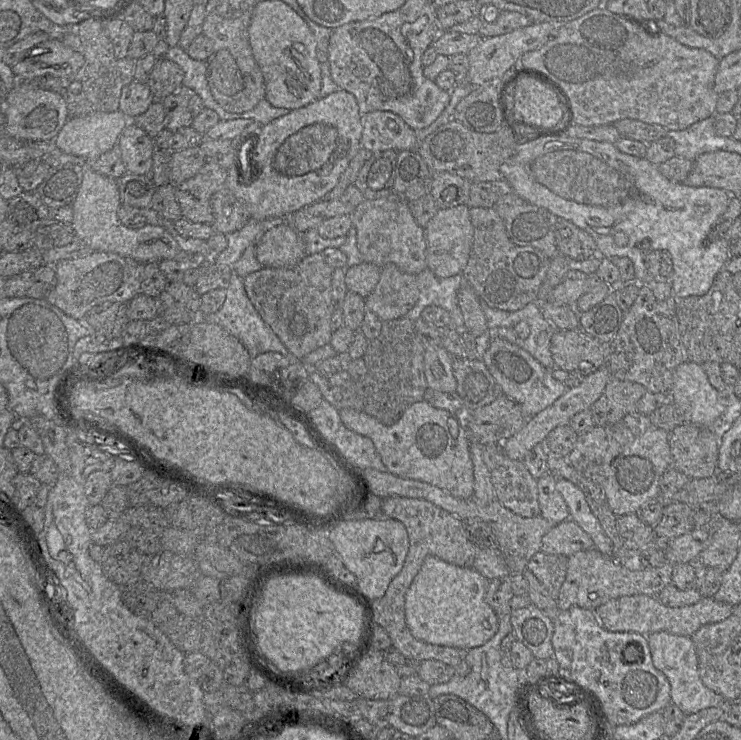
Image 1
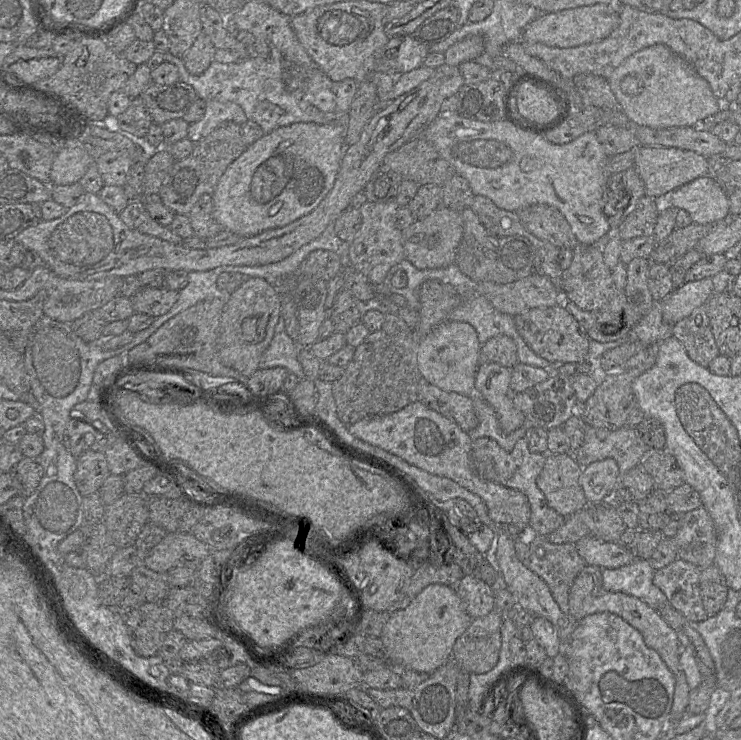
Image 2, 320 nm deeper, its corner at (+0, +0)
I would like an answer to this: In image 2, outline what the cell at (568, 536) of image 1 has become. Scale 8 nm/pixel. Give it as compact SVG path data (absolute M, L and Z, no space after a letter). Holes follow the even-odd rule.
M593 536L582 538L575 547L587 565L600 569L617 569L636 559L635 552L621 547L616 542L605 542Z

